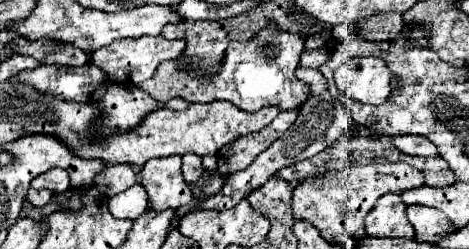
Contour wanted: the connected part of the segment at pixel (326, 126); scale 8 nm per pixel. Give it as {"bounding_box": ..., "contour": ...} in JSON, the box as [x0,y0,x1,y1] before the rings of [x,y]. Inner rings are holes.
{"bounding_box":[198,68,352,210],"contour":[[[296,68],[296,74],[300,76],[302,82],[306,82],[312,90],[312,96],[308,100],[308,104],[304,104],[304,108],[300,108],[296,122],[292,124],[292,128],[288,128],[288,132],[284,136],[280,136],[264,154],[260,154],[250,166],[248,170],[240,170],[232,176],[228,176],[228,180],[224,182],[222,190],[216,196],[210,196],[208,200],[200,200],[198,208],[216,208],[216,210],[226,210],[226,208],[234,208],[240,200],[244,200],[252,190],[260,188],[262,184],[266,184],[272,176],[278,174],[278,170],[290,166],[290,164],[298,164],[304,158],[310,158],[318,152],[322,152],[324,148],[332,146],[352,124],[352,118],[348,116],[348,112],[344,108],[334,108],[332,104],[332,96],[328,94],[326,82],[322,82],[322,74],[314,68]]]}

